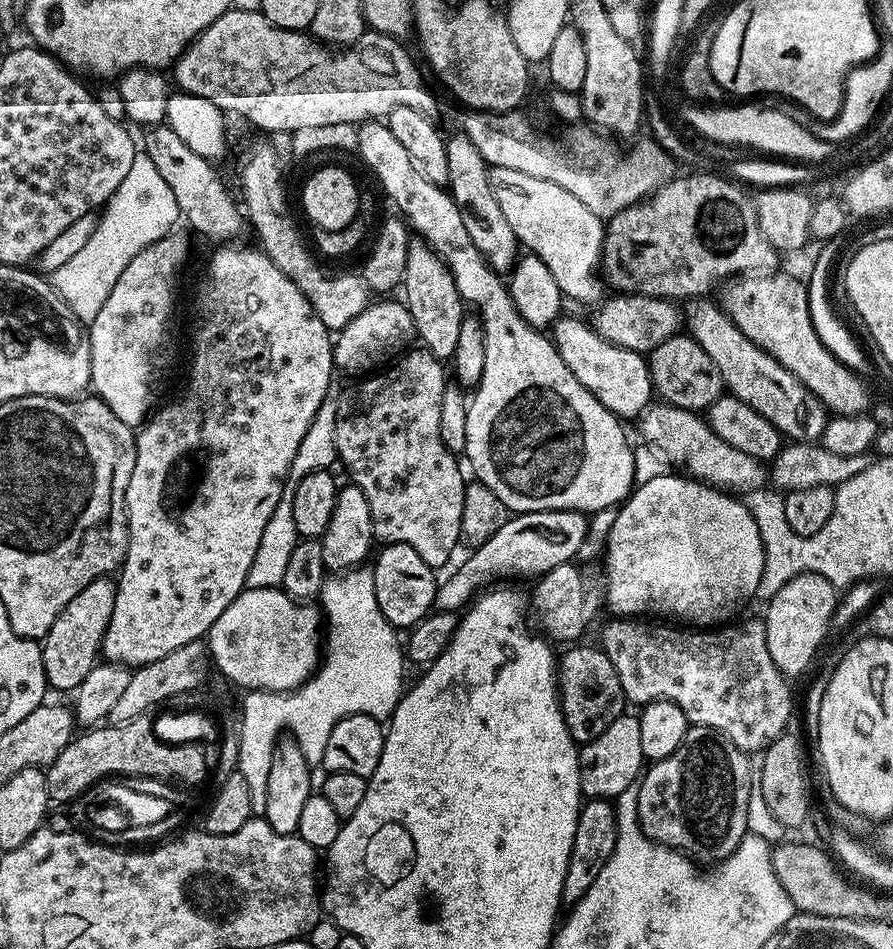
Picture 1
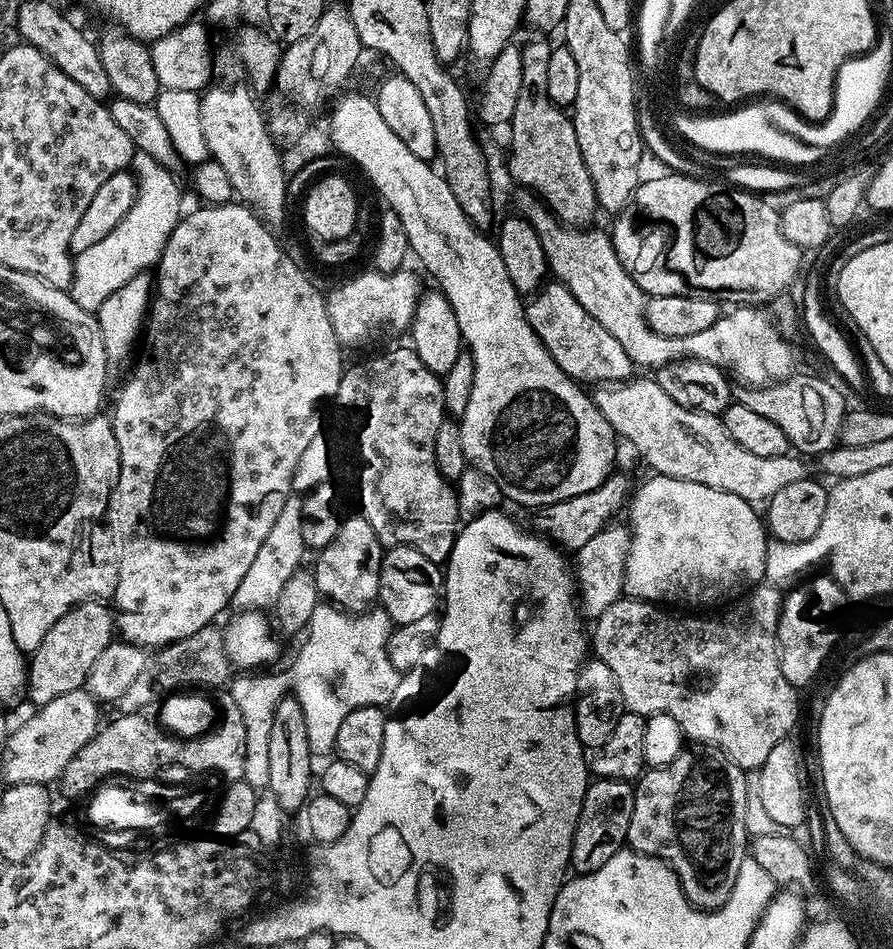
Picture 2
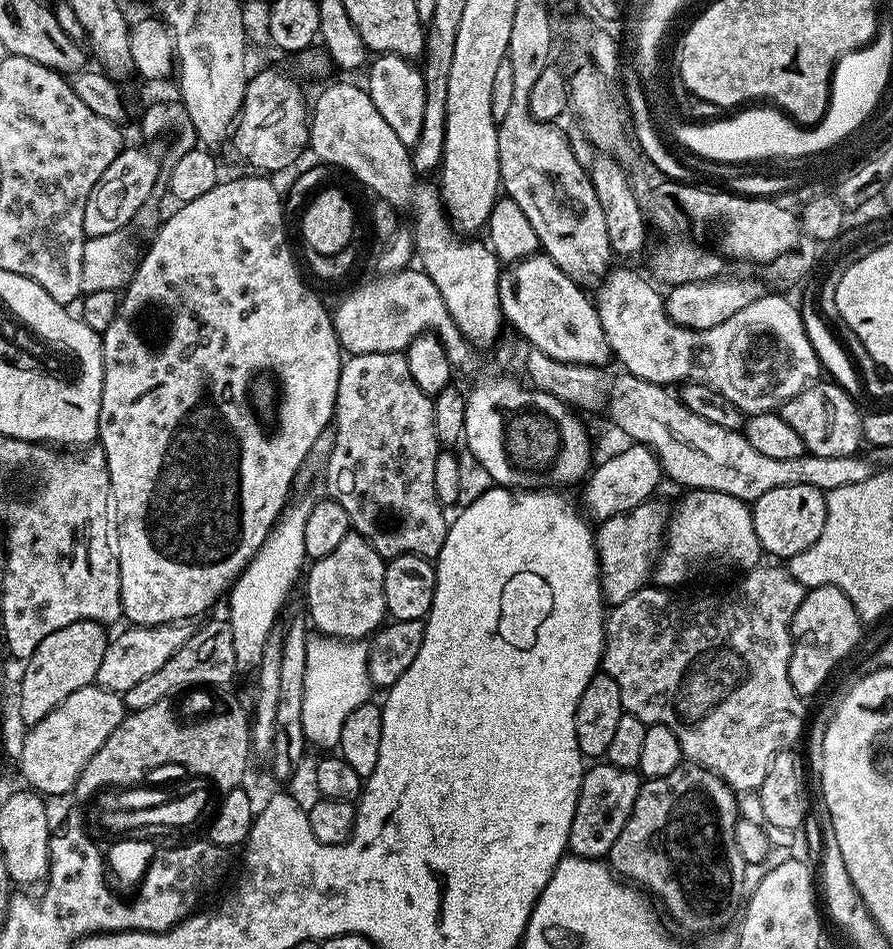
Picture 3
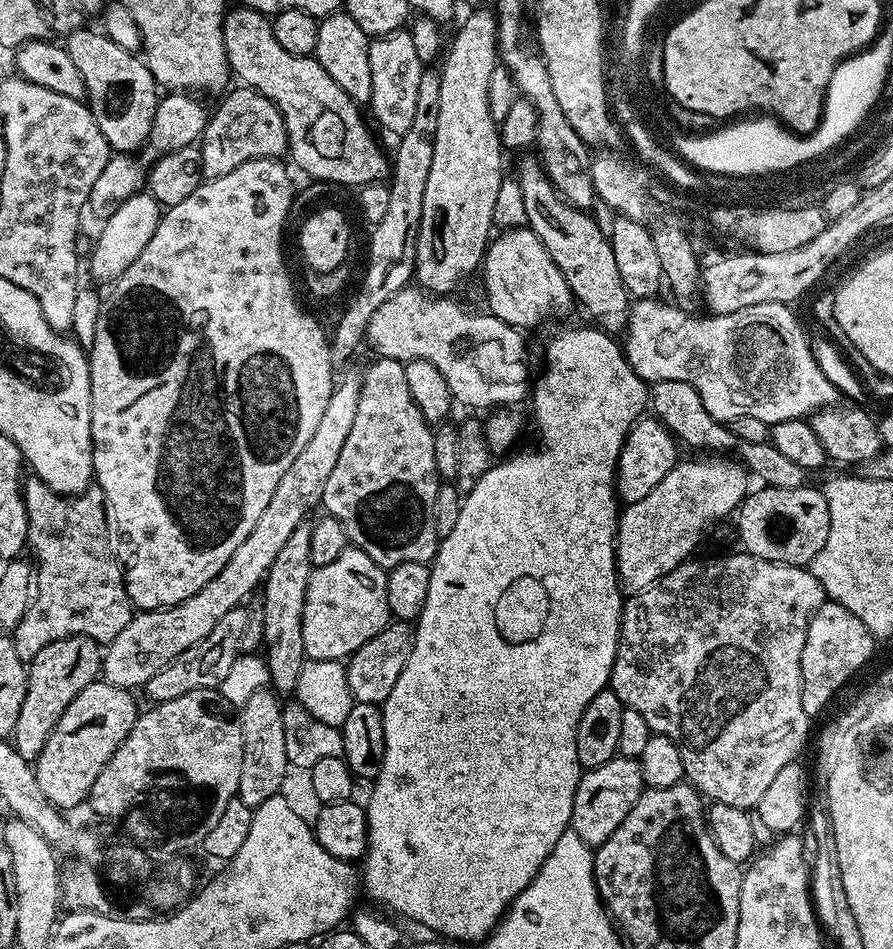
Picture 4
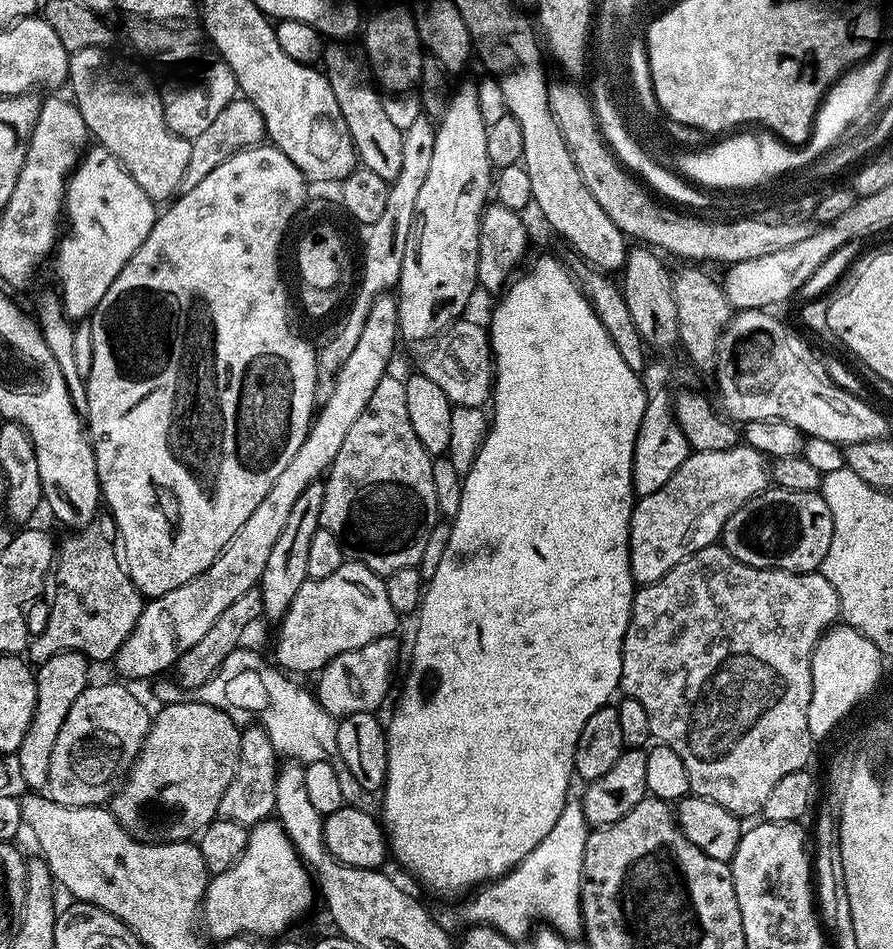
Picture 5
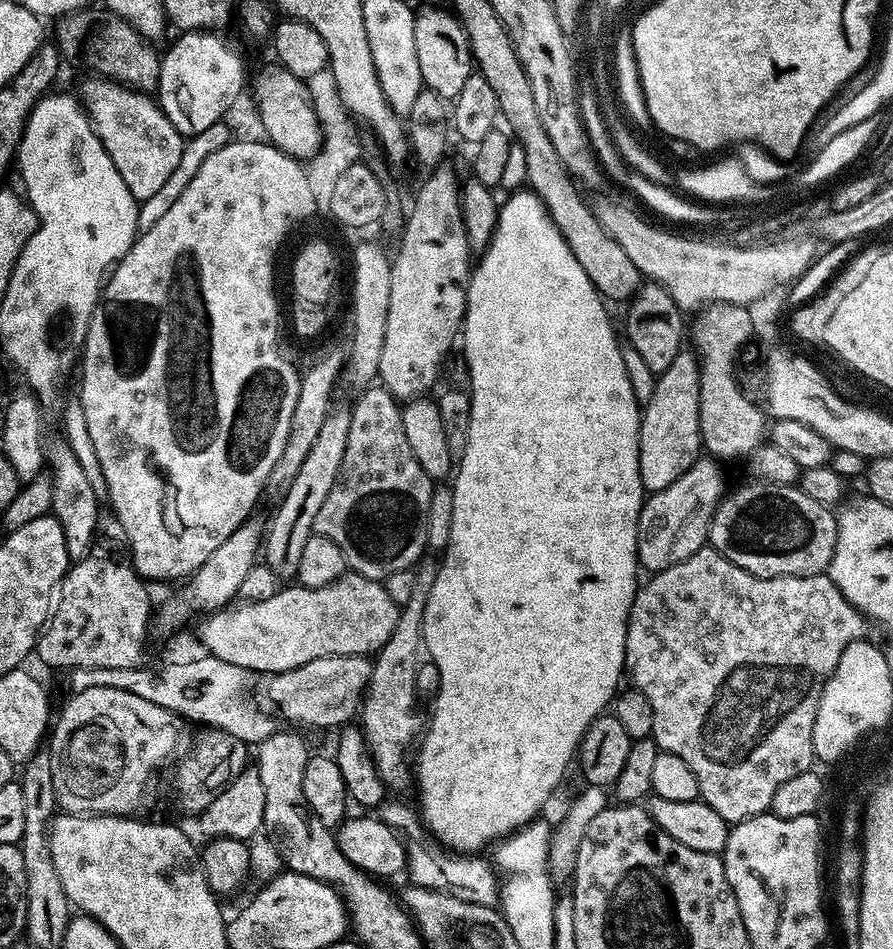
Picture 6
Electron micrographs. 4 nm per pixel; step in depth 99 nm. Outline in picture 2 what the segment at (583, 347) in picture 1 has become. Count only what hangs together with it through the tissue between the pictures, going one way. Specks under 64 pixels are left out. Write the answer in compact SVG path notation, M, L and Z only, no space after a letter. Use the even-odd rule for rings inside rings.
M545 283L527 301L526 311L528 324L534 330L534 334L538 334L538 338L544 343L546 350L550 350L554 362L558 362L558 366L562 366L565 374L572 377L573 380L583 382L585 385L599 386L618 384L622 380L633 379L634 365L630 354L626 354L626 350L622 350L618 338L614 338L614 334L610 334L610 330L606 330L606 326L598 323L585 310L582 302L578 302L578 298L574 298L574 294L570 294L570 290L565 284Z

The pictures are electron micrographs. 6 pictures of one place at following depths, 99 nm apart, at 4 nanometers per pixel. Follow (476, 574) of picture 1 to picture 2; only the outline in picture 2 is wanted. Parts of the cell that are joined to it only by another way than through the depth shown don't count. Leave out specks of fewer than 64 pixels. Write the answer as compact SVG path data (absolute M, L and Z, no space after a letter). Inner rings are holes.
M619 474L610 475L606 478L606 482L602 482L602 486L598 486L586 494L578 494L574 498L562 498L562 502L545 504L544 507L535 509L535 531L561 549L581 548L586 546L586 542L590 542L590 538L594 538L594 534L598 534L603 528L607 528L609 524L613 523L615 516L612 515L620 507L620 511L625 507L629 496L630 487L628 488L627 478L619 476Z

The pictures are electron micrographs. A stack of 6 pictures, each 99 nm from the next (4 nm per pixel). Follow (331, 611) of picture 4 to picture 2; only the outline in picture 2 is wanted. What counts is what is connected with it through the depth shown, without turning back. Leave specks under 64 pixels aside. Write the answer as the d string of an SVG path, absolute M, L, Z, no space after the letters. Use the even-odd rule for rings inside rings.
M345 515L338 526L338 534L334 534L334 542L315 553L314 571L321 597L346 612L359 614L373 607L380 594L380 567L385 551L378 534L374 534L364 516Z

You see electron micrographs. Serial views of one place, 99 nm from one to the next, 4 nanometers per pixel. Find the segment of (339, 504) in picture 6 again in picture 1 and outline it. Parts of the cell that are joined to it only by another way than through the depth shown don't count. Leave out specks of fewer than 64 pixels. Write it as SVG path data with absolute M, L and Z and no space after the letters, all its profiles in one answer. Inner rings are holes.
M423 346L405 351L391 366L365 375L353 388L336 400L334 442L339 463L349 472L351 483L357 484L370 502L370 518L376 540L384 544L414 546L434 570L447 562L461 543L462 502L464 501L465 469L442 442L438 434L438 414L442 414L442 394L446 377L445 365Z

